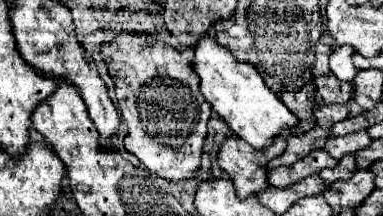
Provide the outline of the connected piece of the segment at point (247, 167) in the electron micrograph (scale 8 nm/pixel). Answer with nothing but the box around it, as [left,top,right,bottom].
[217,136,287,200]

